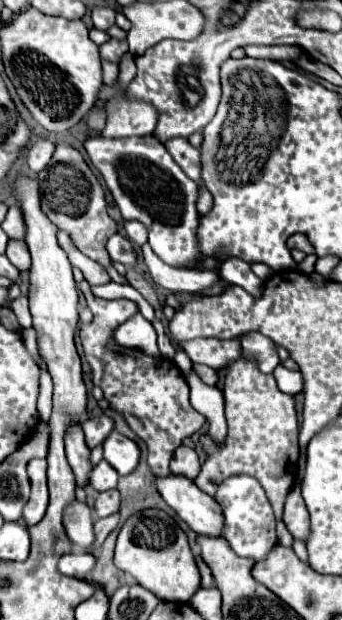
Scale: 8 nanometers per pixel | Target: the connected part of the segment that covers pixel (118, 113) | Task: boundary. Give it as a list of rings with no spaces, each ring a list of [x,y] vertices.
[[[119,90],[107,102],[107,124],[103,128],[105,138],[123,138],[123,136],[147,136],[153,134],[157,126],[155,106],[145,102],[135,102],[127,98],[125,90]]]

